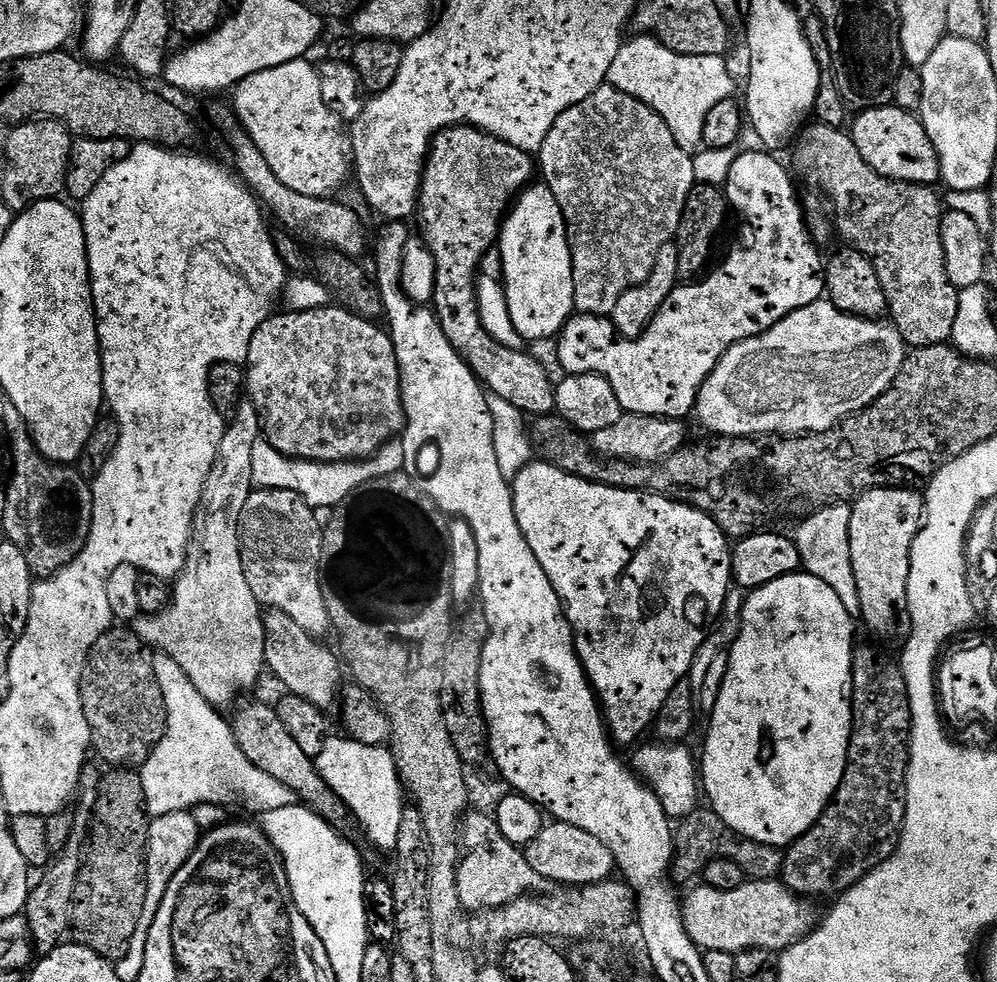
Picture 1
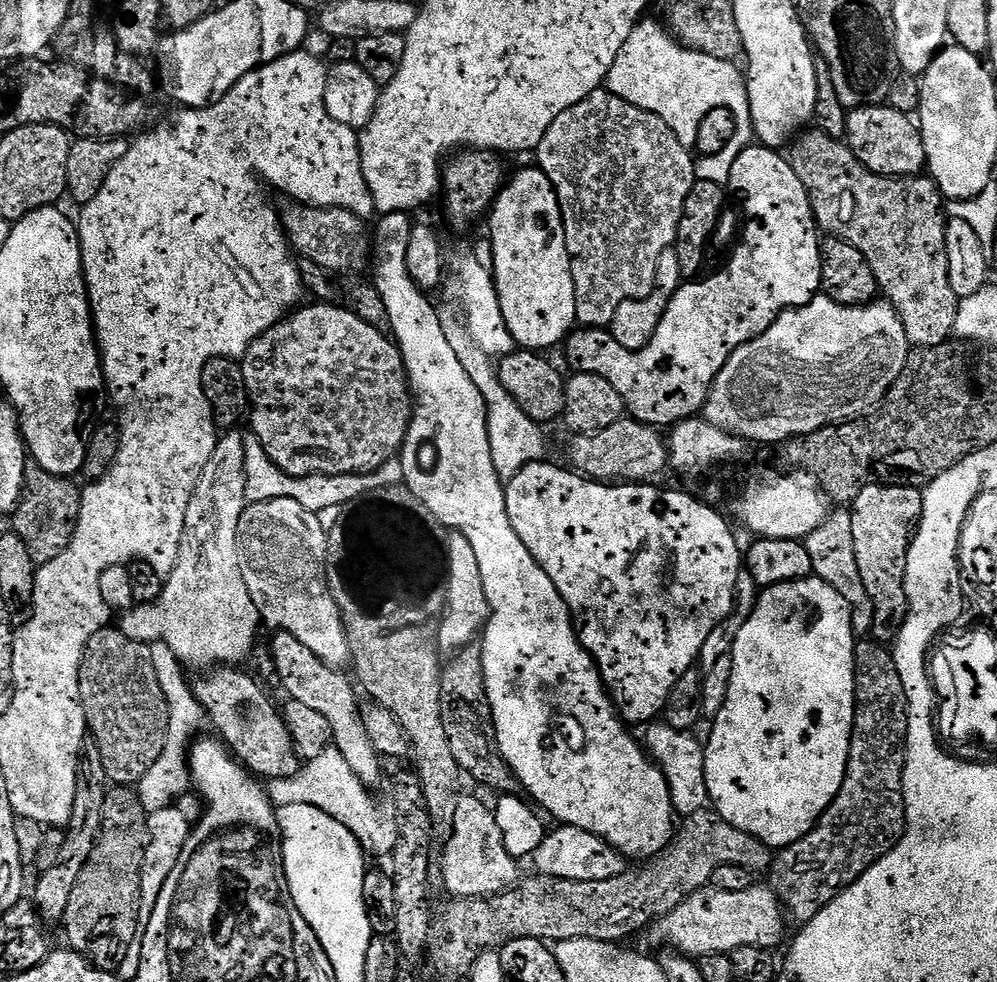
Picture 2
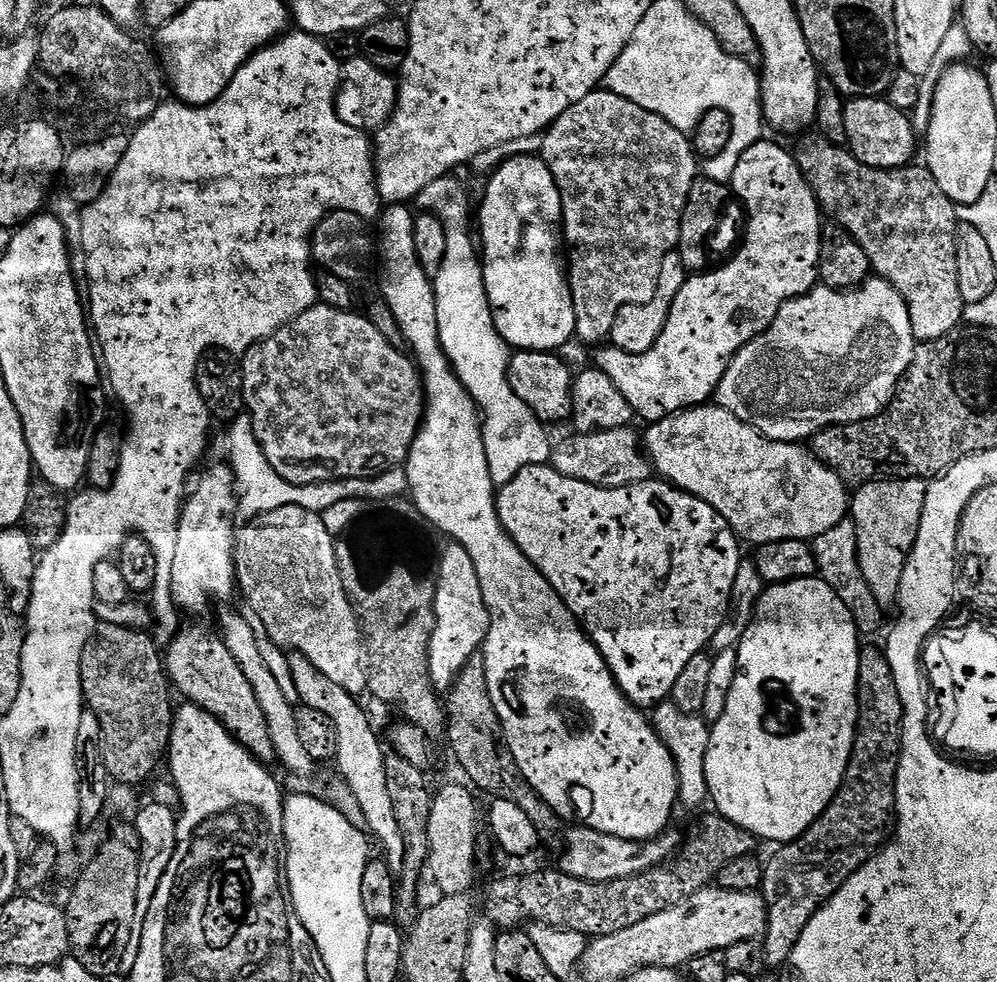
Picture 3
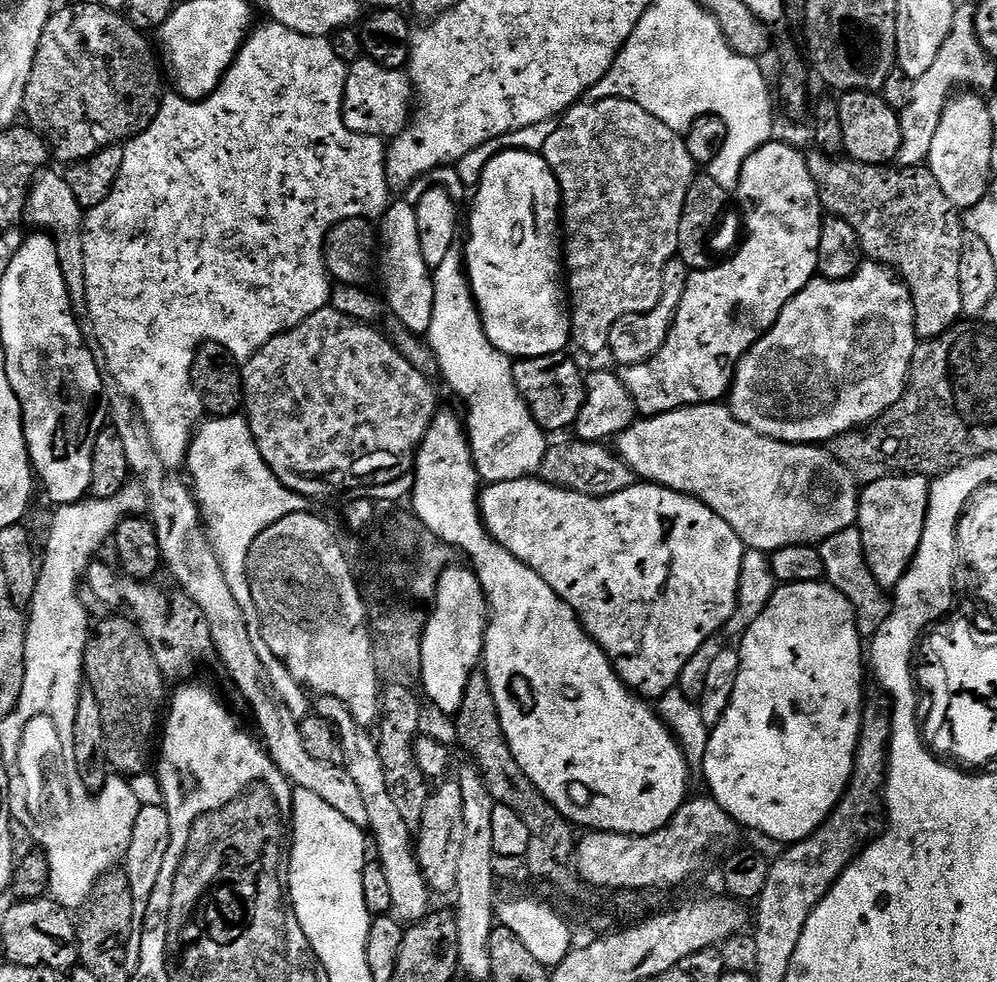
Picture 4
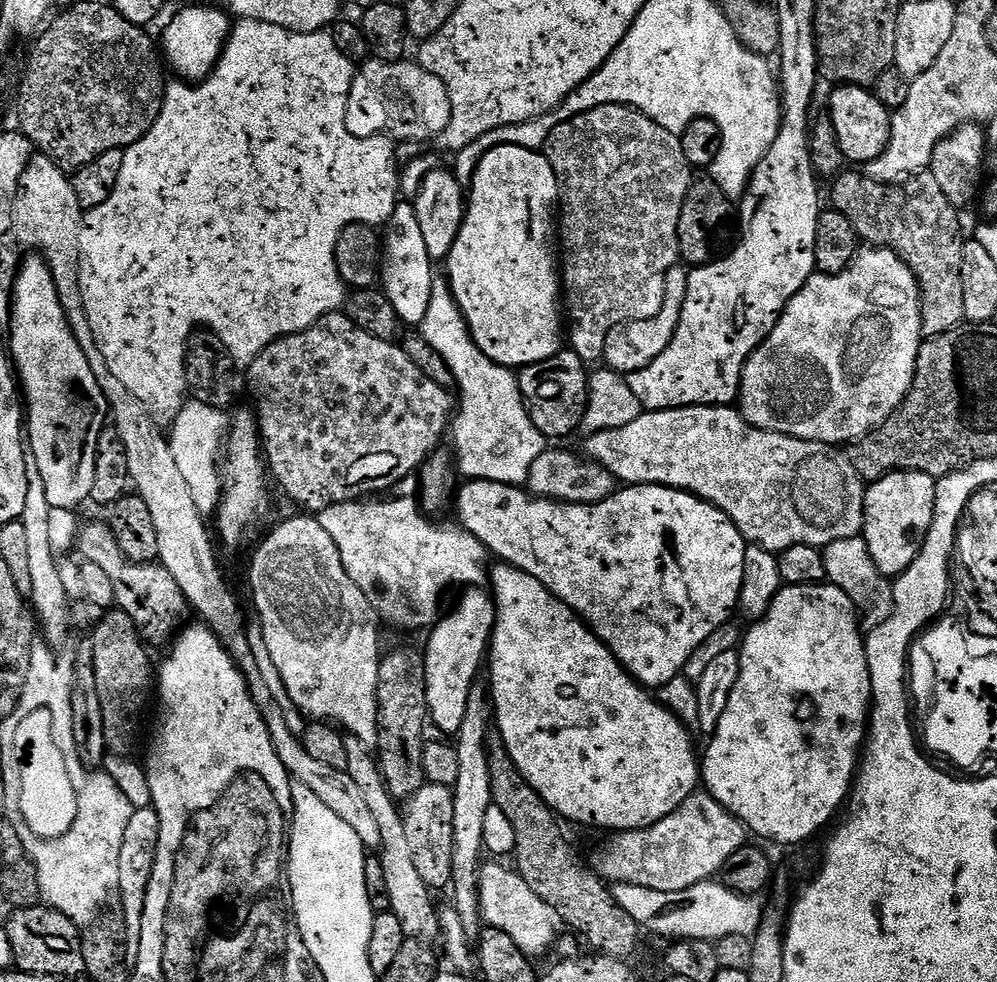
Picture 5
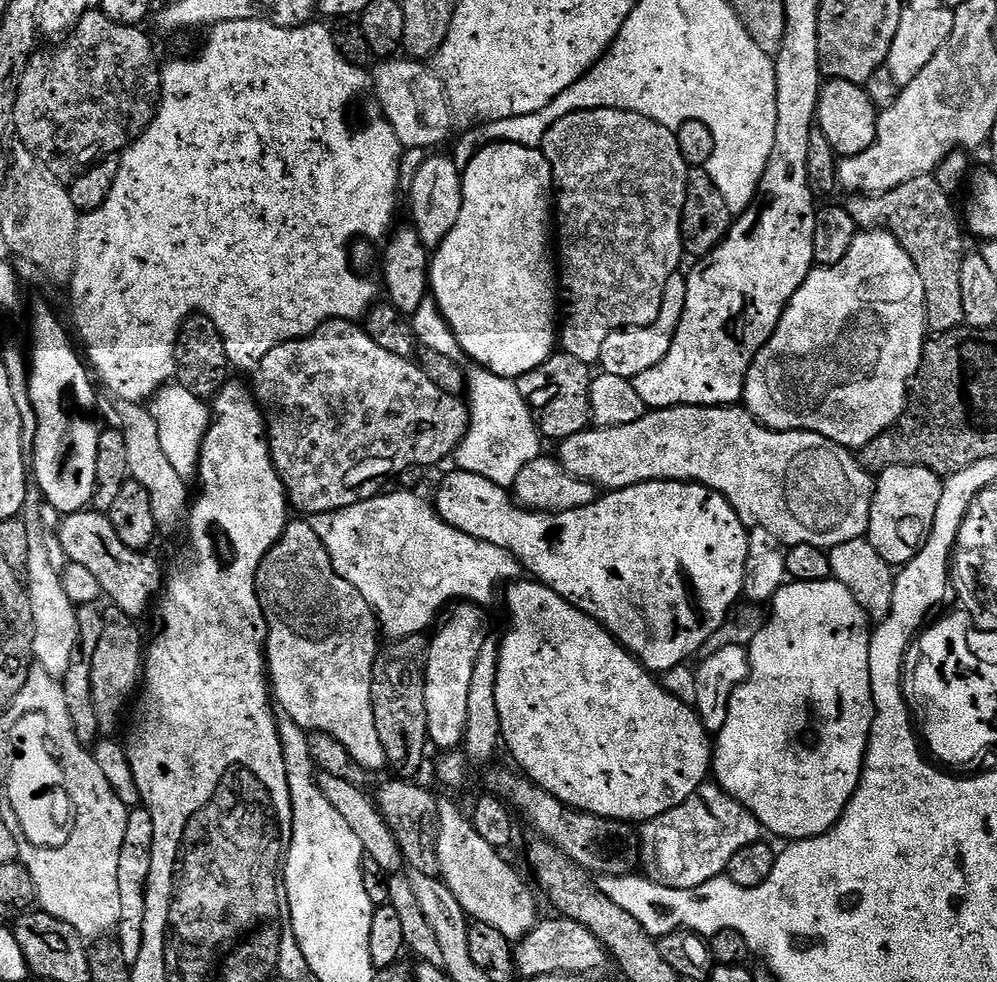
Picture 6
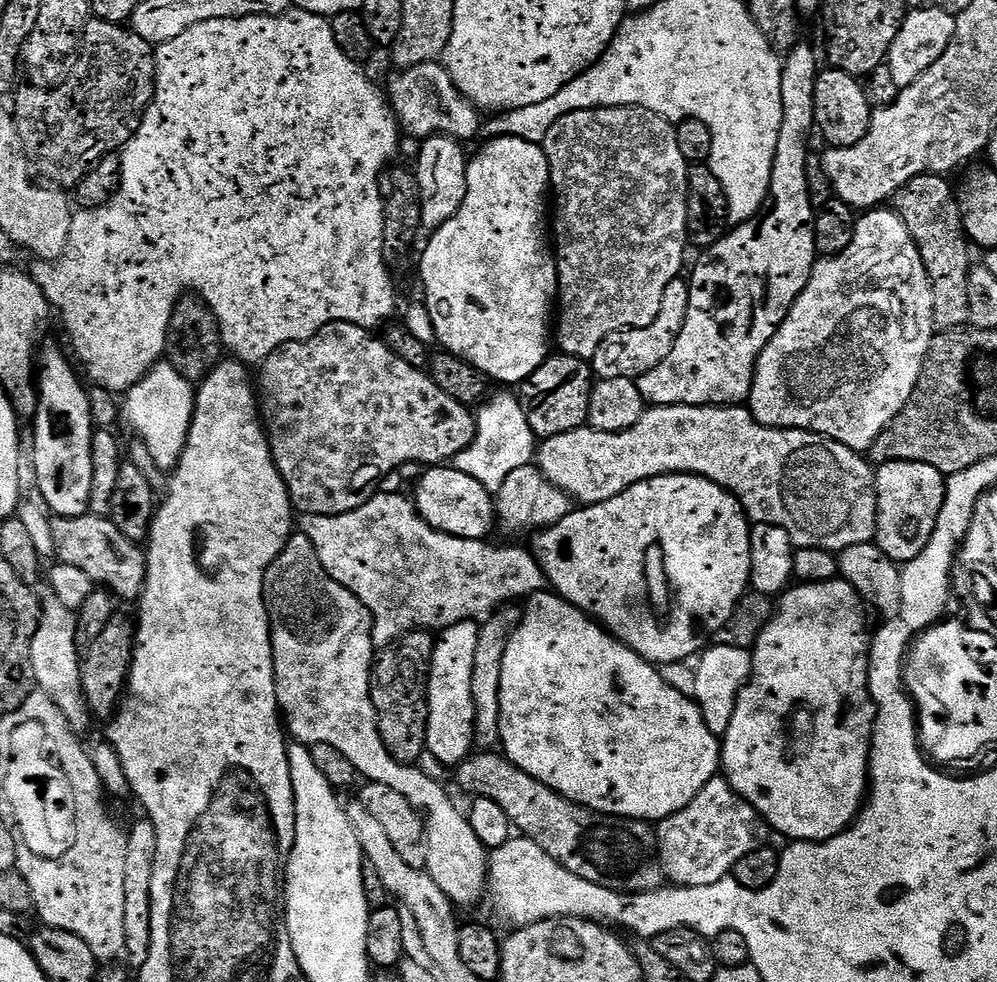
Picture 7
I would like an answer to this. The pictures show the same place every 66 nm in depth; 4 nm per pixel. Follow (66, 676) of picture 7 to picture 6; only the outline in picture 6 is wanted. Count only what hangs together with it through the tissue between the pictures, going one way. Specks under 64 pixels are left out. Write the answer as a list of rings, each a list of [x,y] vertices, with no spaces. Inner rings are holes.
[[[29,487],[24,509],[20,518],[26,522],[30,537],[30,558],[26,561],[26,587],[30,598],[30,614],[34,614],[34,642],[32,655],[35,663],[43,668],[46,674],[62,678],[70,670],[70,657],[74,655],[74,646],[78,642],[77,605],[70,602],[66,594],[64,577],[50,566],[49,552],[43,541],[45,526],[42,509],[44,499],[39,488]]]

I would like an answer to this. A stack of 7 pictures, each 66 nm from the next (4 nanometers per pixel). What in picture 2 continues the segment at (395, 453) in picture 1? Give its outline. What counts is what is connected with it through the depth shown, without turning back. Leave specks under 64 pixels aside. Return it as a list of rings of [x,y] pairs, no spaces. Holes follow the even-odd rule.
[[[255,434],[245,435],[246,446],[246,478],[248,479],[248,499],[253,504],[266,502],[274,498],[294,498],[294,502],[302,502],[306,510],[317,514],[324,514],[327,508],[343,509],[360,496],[386,486],[400,484],[401,461],[393,458],[386,461],[376,472],[369,472],[363,476],[291,476],[286,474],[262,450],[262,442]]]

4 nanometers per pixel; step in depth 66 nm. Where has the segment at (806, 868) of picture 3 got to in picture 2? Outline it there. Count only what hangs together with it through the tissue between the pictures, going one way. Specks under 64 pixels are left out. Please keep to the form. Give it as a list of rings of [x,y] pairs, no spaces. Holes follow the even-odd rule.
[[[860,638],[856,642],[856,717],[852,727],[852,741],[850,742],[850,754],[848,755],[848,765],[842,786],[830,802],[830,806],[818,818],[816,825],[811,828],[806,835],[798,838],[798,842],[789,844],[787,848],[779,849],[775,853],[772,867],[770,869],[770,887],[780,900],[781,908],[785,909],[789,917],[797,920],[797,925],[803,926],[811,922],[820,911],[839,893],[846,891],[857,878],[870,866],[878,863],[890,849],[904,837],[904,763],[908,757],[908,699],[906,690],[902,686],[902,674],[898,674],[898,666],[894,662],[891,651],[881,641],[875,638]]]

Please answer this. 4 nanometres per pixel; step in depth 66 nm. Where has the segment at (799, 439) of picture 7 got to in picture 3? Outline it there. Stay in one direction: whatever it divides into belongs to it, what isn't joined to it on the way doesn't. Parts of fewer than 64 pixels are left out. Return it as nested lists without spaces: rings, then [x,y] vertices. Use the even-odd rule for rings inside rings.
[[[701,406],[690,408],[687,412],[677,412],[675,416],[668,416],[664,420],[649,423],[647,428],[648,433],[643,433],[642,436],[642,447],[648,459],[652,462],[655,475],[663,478],[673,488],[679,488],[681,492],[688,492],[702,502],[714,506],[714,510],[718,510],[718,514],[722,514],[722,518],[726,518],[726,522],[732,527],[732,531],[736,533],[737,537],[744,542],[749,540],[752,546],[782,542],[783,540],[807,540],[812,542],[815,541],[816,537],[826,534],[826,530],[834,530],[834,526],[838,526],[838,522],[842,522],[849,515],[850,488],[837,474],[836,469],[823,464],[817,456],[812,455],[807,447],[801,446],[799,443],[787,440],[772,440],[769,436],[763,436],[759,430],[752,428],[738,418],[734,418],[734,414],[730,414],[722,407]]]

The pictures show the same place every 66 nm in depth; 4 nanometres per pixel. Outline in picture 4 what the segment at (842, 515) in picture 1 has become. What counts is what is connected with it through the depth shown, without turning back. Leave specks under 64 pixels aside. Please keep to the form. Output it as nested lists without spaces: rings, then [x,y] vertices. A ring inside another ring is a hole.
[[[853,526],[846,530],[838,530],[838,534],[830,534],[830,538],[820,541],[818,547],[822,554],[822,566],[827,583],[838,589],[850,602],[856,615],[856,628],[860,631],[861,637],[875,636],[882,622],[886,622],[888,617],[890,596],[874,578],[874,574],[870,574],[870,566],[866,562],[859,527]]]

